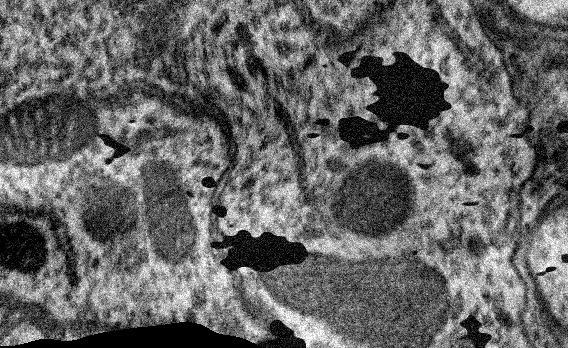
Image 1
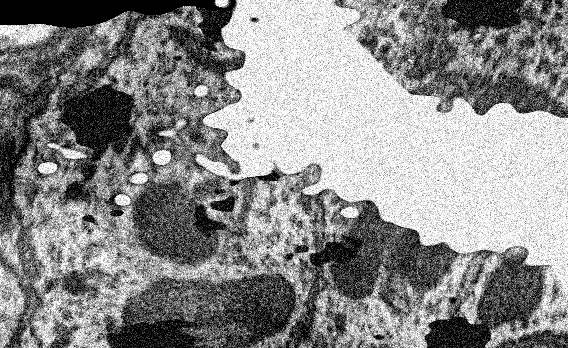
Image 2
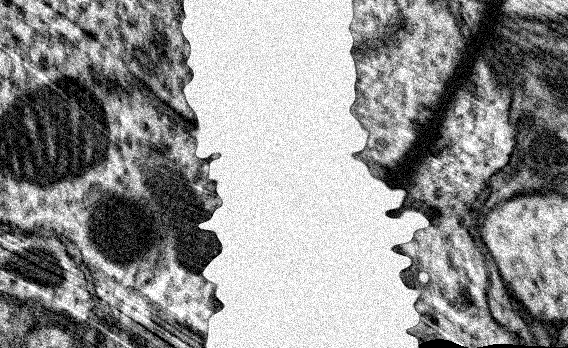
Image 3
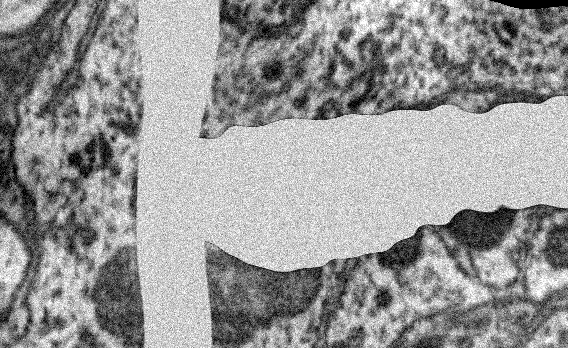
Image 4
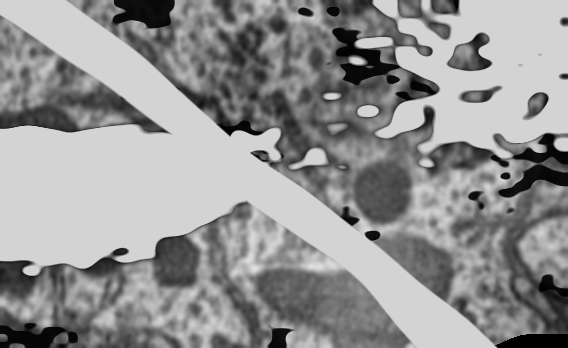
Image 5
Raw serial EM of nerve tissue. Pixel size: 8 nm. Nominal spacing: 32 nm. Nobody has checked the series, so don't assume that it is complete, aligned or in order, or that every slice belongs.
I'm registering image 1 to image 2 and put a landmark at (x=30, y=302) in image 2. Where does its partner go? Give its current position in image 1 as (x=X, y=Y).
(x=521, y=262)

